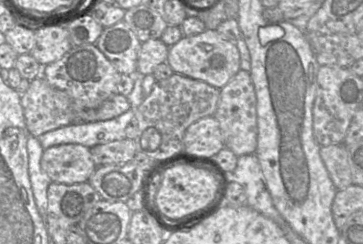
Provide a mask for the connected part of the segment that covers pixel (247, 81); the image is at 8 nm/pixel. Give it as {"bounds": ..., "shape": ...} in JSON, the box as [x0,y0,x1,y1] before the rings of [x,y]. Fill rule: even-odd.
{"bounds":[213,70,257,157],"shape":[[[240,70],[220,90],[220,97],[213,116],[217,119],[224,145],[238,157],[255,153],[257,147],[256,95],[248,71]]]}

